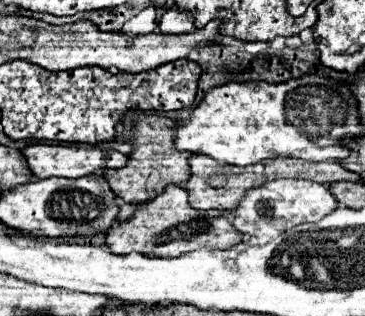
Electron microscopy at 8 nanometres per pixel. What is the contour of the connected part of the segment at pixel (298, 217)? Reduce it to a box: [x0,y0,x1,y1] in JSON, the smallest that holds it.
[232,178,338,236]

